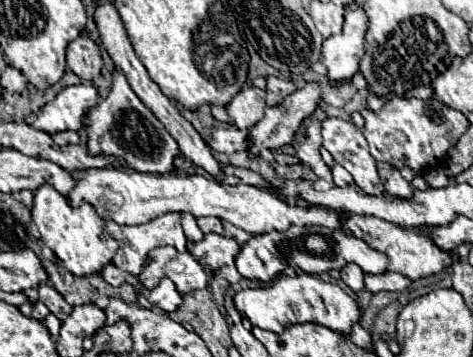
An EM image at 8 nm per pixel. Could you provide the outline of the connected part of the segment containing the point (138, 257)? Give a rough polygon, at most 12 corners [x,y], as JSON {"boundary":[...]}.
{"boundary":[[178,213],[142,225],[106,223],[118,241],[112,263],[140,275],[156,247],[184,251]]}

